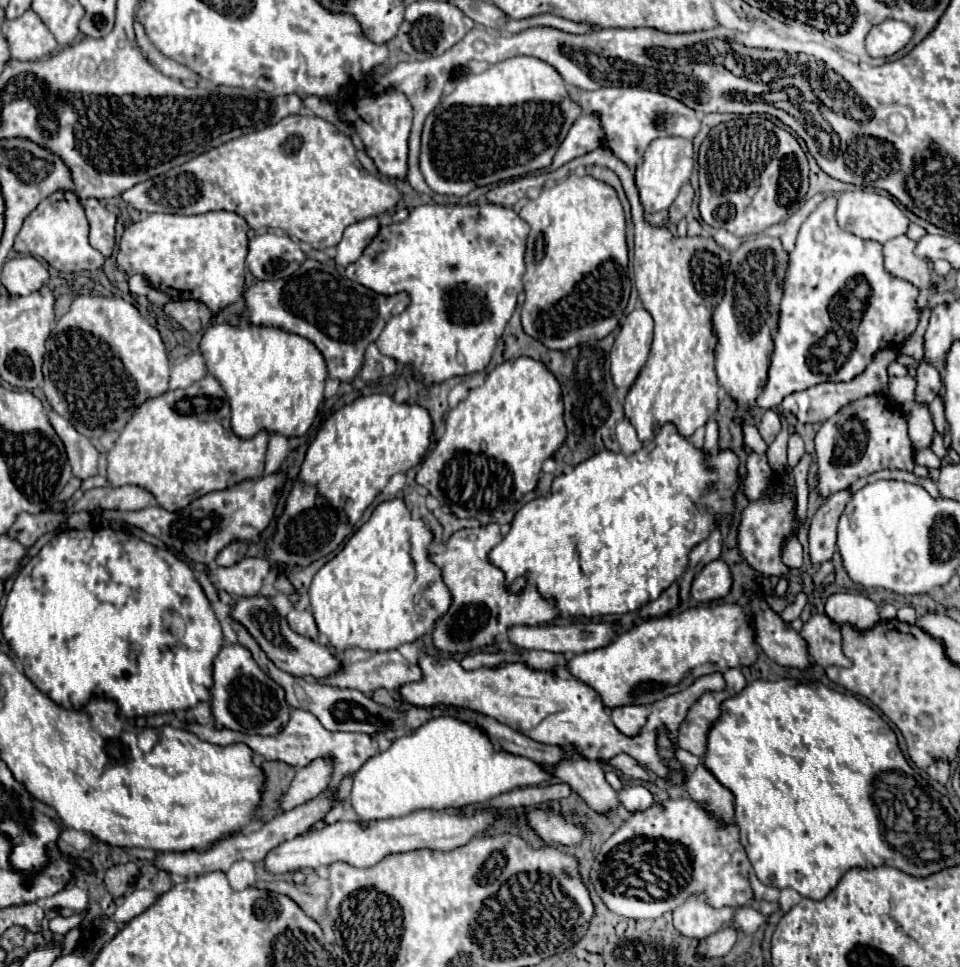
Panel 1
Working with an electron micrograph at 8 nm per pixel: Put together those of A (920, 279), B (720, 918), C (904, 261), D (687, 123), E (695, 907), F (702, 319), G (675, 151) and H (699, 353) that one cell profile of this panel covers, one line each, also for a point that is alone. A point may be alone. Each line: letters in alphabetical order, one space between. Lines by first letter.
A C
B E
D
F H
G

